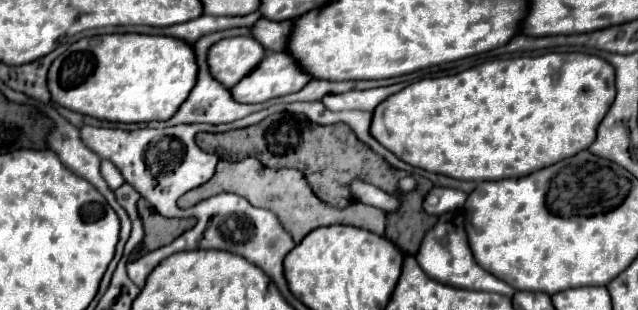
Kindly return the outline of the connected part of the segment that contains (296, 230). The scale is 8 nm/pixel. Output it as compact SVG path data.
M244 158L240 162L226 162L220 160L216 166L216 174L202 186L186 192L180 200L178 206L180 208L190 208L214 194L220 192L232 192L238 194L242 198L246 198L252 206L260 206L266 210L274 210L274 214L278 216L278 220L282 222L282 226L286 228L286 232L294 238L294 242L298 244L308 232L312 232L314 228L320 226L334 226L334 224L346 224L346 226L356 226L356 228L364 228L368 232L374 232L378 236L384 236L384 228L386 228L386 214L374 206L366 206L366 204L352 204L344 210L338 210L330 204L324 204L322 200L318 200L314 196L314 192L310 190L304 174L300 170L294 168L280 168L280 170L270 170L266 166L262 166L256 158Z

